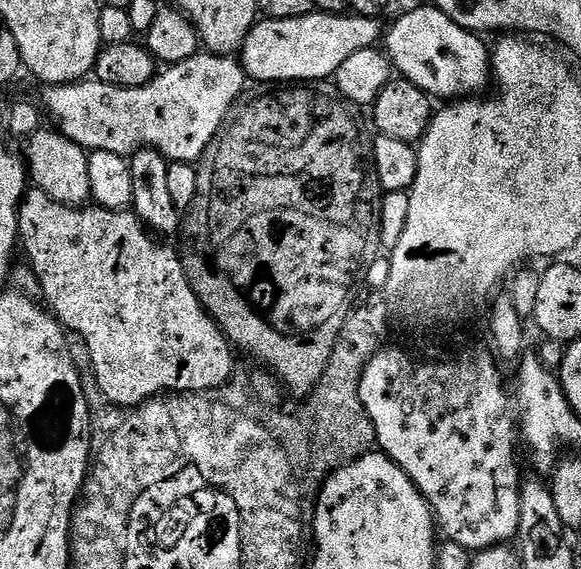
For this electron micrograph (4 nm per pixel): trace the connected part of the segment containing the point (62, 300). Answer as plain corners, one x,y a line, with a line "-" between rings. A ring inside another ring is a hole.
40,190
27,191
22,198
22,205
18,208
18,235
21,247
26,247
26,252
30,255
30,264
34,267
34,276
38,279
38,284
42,287
42,292
46,295
45,303
49,311
57,316
59,324
66,332
75,332
88,342
88,354
92,354
92,366
96,374
98,388
102,395
112,404
117,404
120,408
132,408
155,399
157,392
162,393
185,393
198,391
212,391
213,388
220,388
231,383
230,375
234,372
234,356
232,345
222,333
213,316
202,307
201,302
196,298
192,286
186,277
186,271
182,269
182,258
177,251
165,248
147,229
141,220
134,215
133,211
114,211
97,206
71,206
61,204
48,194

